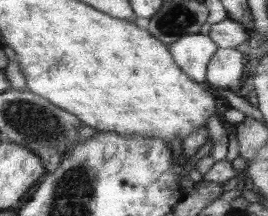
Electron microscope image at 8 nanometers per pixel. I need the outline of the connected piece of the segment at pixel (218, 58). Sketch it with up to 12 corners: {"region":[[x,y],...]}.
{"region":[[218,48],[207,85],[236,89],[248,61],[235,48]]}

